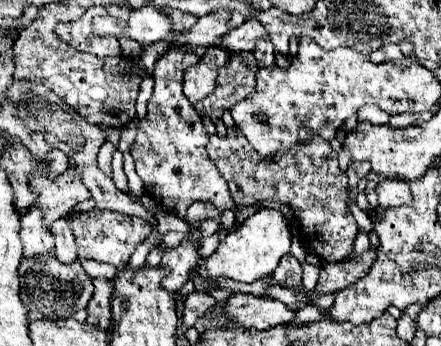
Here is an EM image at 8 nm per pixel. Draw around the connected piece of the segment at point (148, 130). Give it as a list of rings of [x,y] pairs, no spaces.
[[[175,46],[155,62],[155,88],[147,104],[149,112],[138,125],[139,134],[135,142],[137,150],[131,150],[147,194],[153,196],[155,202],[163,206],[163,210],[177,214],[181,220],[185,220],[187,208],[197,200],[211,202],[223,210],[237,208],[233,204],[228,184],[225,184],[217,168],[209,162],[205,150],[209,136],[203,128],[203,122],[183,94],[183,74],[191,64],[197,64],[197,60],[201,58],[193,50]]]

